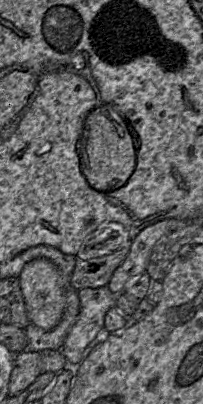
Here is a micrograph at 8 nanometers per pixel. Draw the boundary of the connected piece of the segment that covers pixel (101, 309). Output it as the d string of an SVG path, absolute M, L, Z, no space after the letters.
M107 286L78 290L80 311L71 327L61 352L69 362L82 362L82 354L96 336L105 334L104 318L107 311L115 306L117 295Z

